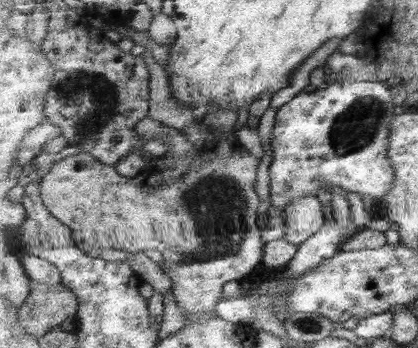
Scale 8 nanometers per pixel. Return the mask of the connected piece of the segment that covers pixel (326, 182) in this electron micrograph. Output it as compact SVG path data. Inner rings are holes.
M369 80L352 81L352 82L335 82L329 84L324 89L316 89L312 93L299 91L292 99L281 105L277 113L277 124L274 128L274 139L272 140L272 147L274 150L271 166L270 166L270 186L271 186L271 204L275 208L285 212L286 208L298 198L313 197L319 194L319 191L327 191L330 186L338 186L344 191L357 193L360 197L368 195L373 200L380 201L385 198L385 195L395 187L396 173L393 161L390 159L390 128L395 117L400 112L400 108L393 104L392 87L384 82L371 82Z

